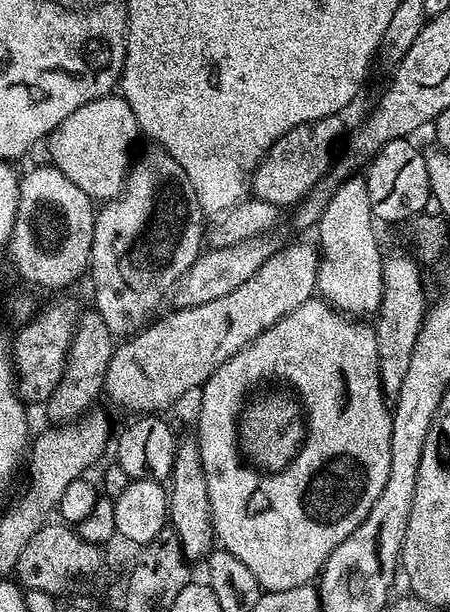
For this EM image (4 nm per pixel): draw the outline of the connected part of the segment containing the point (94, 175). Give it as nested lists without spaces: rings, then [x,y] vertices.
[[[112,93],[105,98],[91,100],[91,104],[75,108],[75,112],[71,112],[71,116],[67,116],[67,120],[48,135],[52,165],[63,172],[75,188],[83,188],[87,197],[94,200],[115,198],[125,187],[131,165],[129,149],[137,138],[137,130],[139,123],[135,120],[135,112],[131,112],[131,104],[127,104],[125,98]]]

